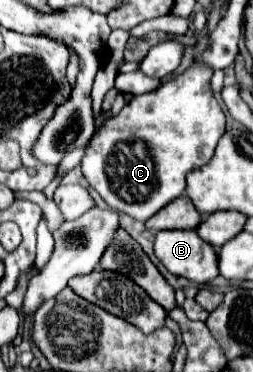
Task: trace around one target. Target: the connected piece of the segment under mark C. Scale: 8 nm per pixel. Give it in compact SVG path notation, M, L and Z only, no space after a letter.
M195 62L181 76L177 76L167 84L161 84L157 90L141 96L133 96L119 114L103 122L103 126L97 130L97 134L91 138L85 150L81 168L89 186L93 186L109 206L129 214L133 220L145 222L165 204L169 204L171 200L183 194L187 172L209 162L217 146L217 140L225 132L225 114L209 88L211 74L213 70Z

